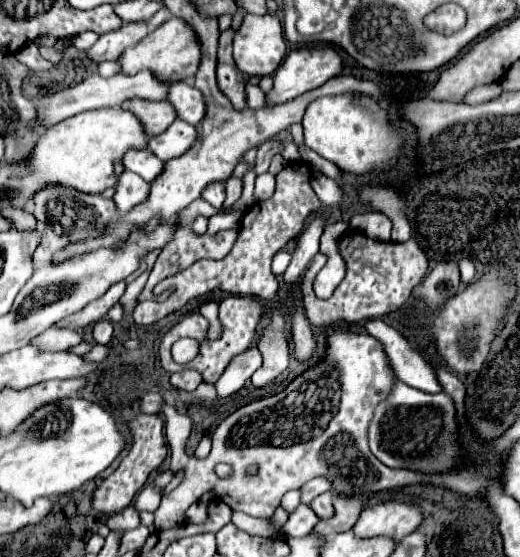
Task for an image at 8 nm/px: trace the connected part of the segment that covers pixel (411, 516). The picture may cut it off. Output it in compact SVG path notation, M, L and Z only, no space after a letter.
M386 501L364 509L356 525L352 527L352 531L358 539L384 535L384 537L396 537L396 541L402 541L406 535L416 531L420 521L422 521L420 507L398 503L398 501Z

